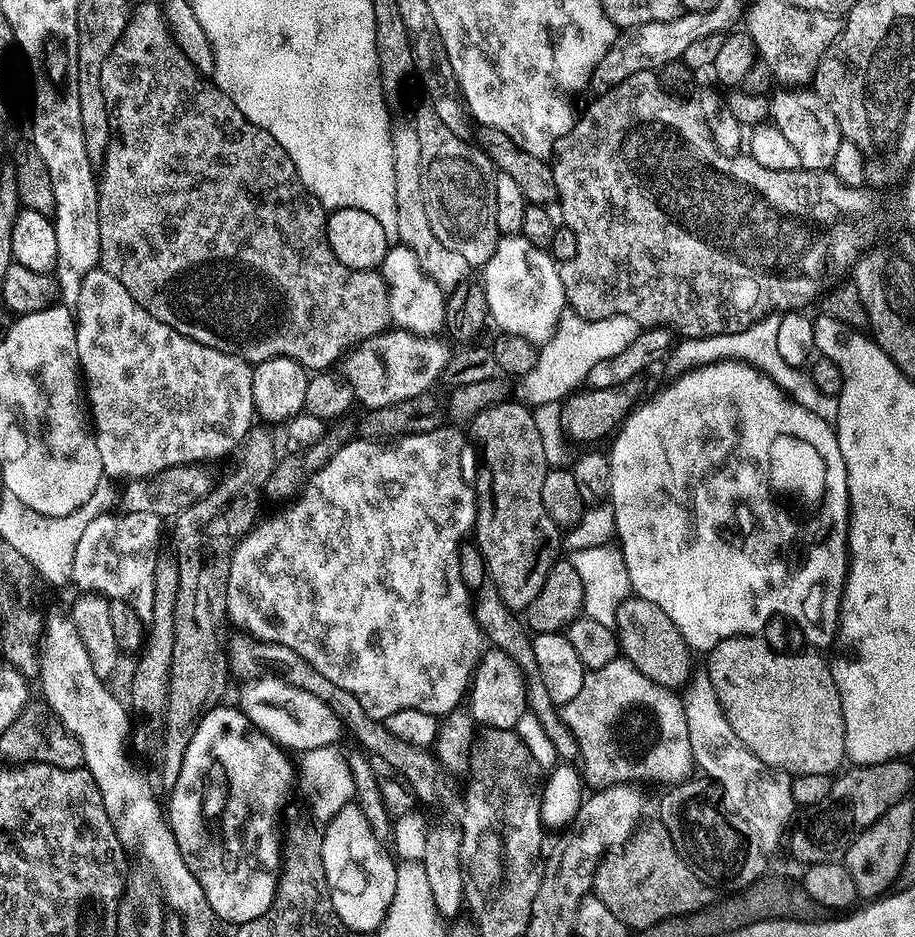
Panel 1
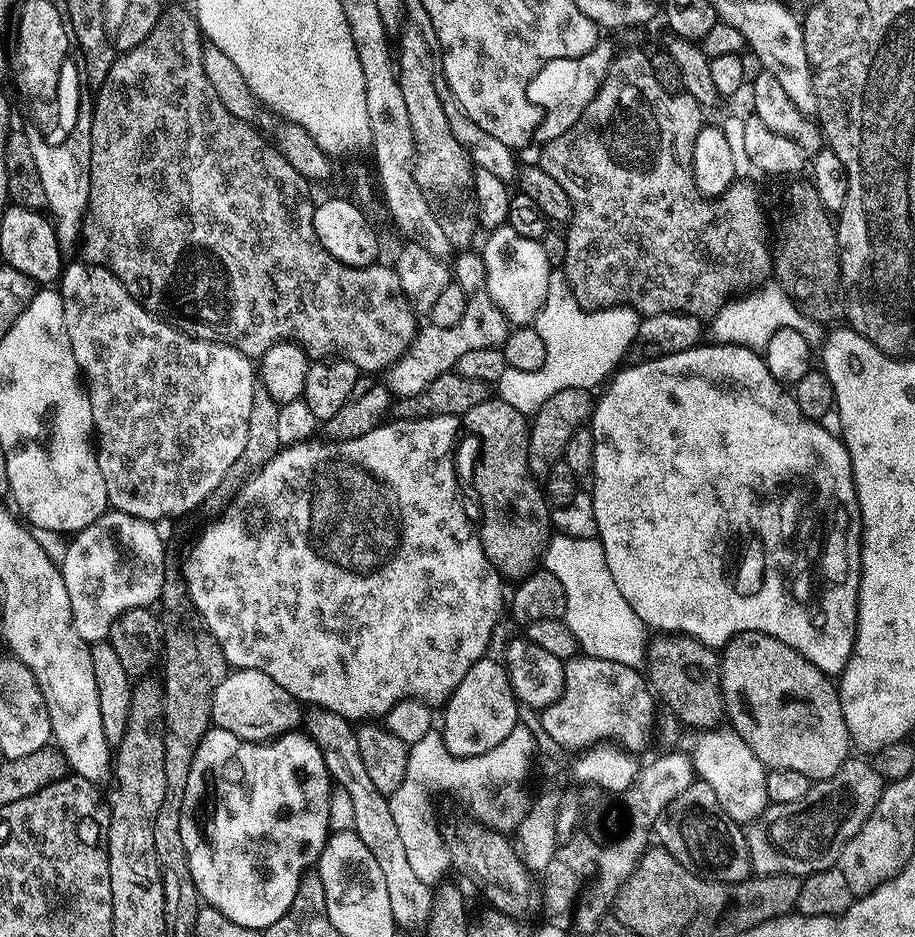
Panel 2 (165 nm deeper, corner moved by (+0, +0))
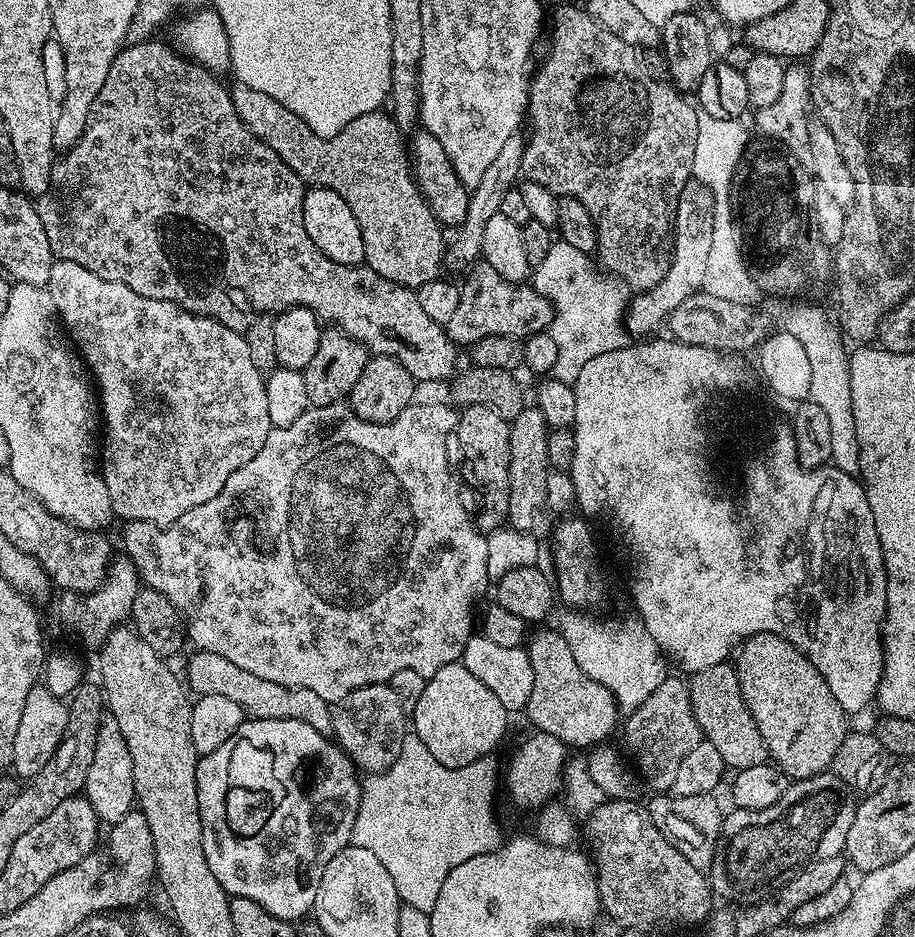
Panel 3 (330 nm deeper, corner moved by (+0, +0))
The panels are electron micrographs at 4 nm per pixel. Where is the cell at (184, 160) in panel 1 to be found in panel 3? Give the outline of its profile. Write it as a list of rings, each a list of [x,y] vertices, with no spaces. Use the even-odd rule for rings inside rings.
[[[153,38],[143,42],[132,42],[121,48],[110,66],[110,74],[106,74],[106,82],[102,82],[102,90],[98,90],[90,106],[82,138],[78,138],[75,146],[61,155],[64,156],[61,160],[59,157],[53,163],[48,191],[35,197],[38,218],[42,218],[42,226],[46,230],[46,239],[50,242],[53,257],[66,262],[78,262],[78,266],[86,266],[86,270],[90,270],[90,274],[98,274],[98,278],[130,286],[134,294],[174,302],[185,312],[216,320],[222,326],[238,333],[243,333],[252,323],[254,313],[275,314],[285,312],[288,308],[309,308],[325,325],[335,326],[347,336],[361,340],[369,353],[389,356],[402,362],[402,366],[406,366],[406,370],[416,381],[451,381],[458,371],[458,346],[448,336],[445,325],[434,322],[434,318],[429,318],[422,311],[413,289],[382,278],[373,268],[339,264],[326,258],[326,254],[322,254],[322,250],[314,246],[310,234],[306,234],[302,218],[306,191],[304,181],[298,178],[298,174],[294,174],[294,170],[290,170],[290,166],[286,166],[286,162],[282,162],[282,158],[278,158],[278,154],[274,154],[274,150],[270,150],[270,146],[266,146],[266,142],[250,134],[248,127],[238,118],[238,110],[234,110],[231,91],[220,85],[221,77],[217,73],[208,71],[195,60],[189,60],[171,43],[159,44],[158,41],[159,39]]]

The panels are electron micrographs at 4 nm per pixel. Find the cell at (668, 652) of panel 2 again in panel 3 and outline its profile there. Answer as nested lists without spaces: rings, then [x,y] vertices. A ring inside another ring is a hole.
[[[725,662],[698,671],[689,679],[691,706],[701,735],[717,747],[729,769],[739,770],[746,766],[758,766],[769,759],[768,748],[762,734],[746,706],[742,696],[742,686],[738,684],[738,674],[731,663]]]

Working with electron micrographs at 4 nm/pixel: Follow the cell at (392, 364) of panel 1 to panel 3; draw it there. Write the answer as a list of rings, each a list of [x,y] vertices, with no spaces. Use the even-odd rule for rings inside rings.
[[[482,258],[467,269],[464,278],[458,310],[446,325],[448,336],[457,346],[471,346],[487,336],[527,338],[551,329],[552,304],[527,283],[512,284]]]

